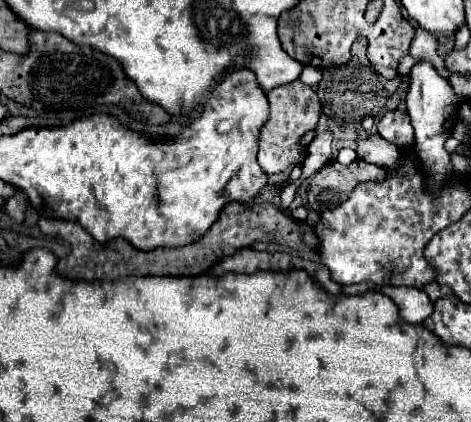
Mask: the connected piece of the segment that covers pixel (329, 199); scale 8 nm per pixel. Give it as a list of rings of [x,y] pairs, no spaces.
[[[357,158],[349,166],[343,166],[337,160],[331,160],[315,174],[309,184],[309,208],[313,208],[315,212],[333,210],[349,198],[357,184],[379,182],[383,178],[387,178],[387,172],[377,164],[369,164]]]

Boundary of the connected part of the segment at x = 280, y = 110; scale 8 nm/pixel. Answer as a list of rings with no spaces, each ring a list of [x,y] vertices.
[[[299,80],[273,88],[267,94],[267,100],[269,100],[271,112],[269,112],[269,120],[263,124],[261,134],[259,134],[259,166],[267,174],[277,174],[277,172],[283,172],[289,164],[297,164],[305,158],[305,152],[299,146],[299,138],[307,130],[315,128],[319,120],[321,104],[319,104],[315,90],[305,86]]]

